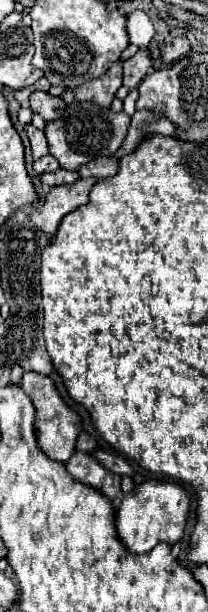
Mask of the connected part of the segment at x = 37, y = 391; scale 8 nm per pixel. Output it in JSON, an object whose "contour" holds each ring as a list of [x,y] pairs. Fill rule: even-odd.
{"contour":[[[24,373],[22,375],[22,381],[20,381],[20,387],[24,389],[24,393],[32,399],[34,403],[34,409],[36,409],[36,421],[34,421],[34,431],[36,431],[36,441],[38,441],[38,447],[40,451],[54,459],[54,461],[60,461],[60,463],[66,463],[70,459],[70,455],[74,453],[74,443],[76,443],[76,437],[78,433],[82,431],[82,423],[80,423],[80,417],[76,411],[72,411],[64,401],[62,397],[58,395],[56,387],[52,391],[52,379],[46,377],[46,375],[38,375],[38,373]]]}

